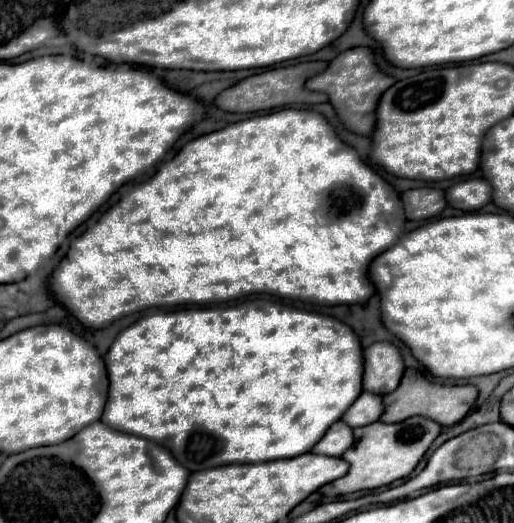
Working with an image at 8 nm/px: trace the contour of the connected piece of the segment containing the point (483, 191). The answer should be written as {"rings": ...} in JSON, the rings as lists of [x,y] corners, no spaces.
{"rings":[[[482,177],[466,179],[446,189],[448,205],[460,211],[478,211],[480,207],[490,203],[490,197],[492,189],[488,189],[488,181],[484,181]]]}

